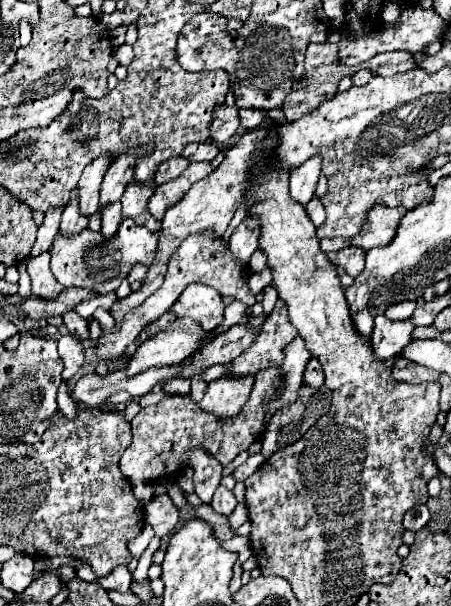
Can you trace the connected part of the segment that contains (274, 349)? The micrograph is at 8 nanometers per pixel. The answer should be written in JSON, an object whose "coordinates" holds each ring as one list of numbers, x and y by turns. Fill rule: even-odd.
{"coordinates":[[266,321,262,327,262,333,258,335,258,341,244,351,240,357,236,357,230,363,230,371,226,377,240,379,248,375,256,375,262,369,278,367,284,359,282,349,296,337,298,333,288,321]]}

